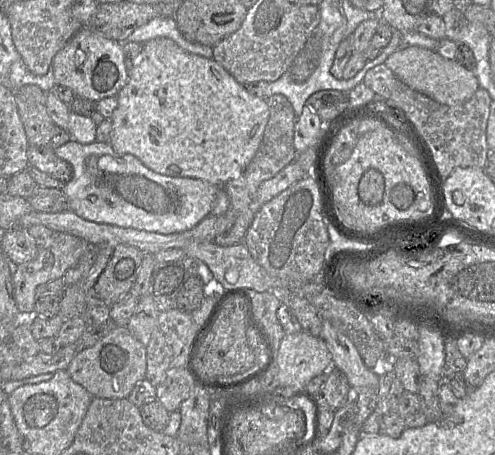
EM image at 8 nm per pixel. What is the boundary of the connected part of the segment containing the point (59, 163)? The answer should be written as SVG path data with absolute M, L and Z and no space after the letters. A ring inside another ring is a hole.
M29 145L27 149L28 164L63 183L72 178L72 166L59 158L51 146Z

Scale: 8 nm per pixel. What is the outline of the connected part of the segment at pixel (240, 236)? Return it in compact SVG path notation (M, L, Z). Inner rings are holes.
M274 94L266 98L266 103L269 107L269 119L255 156L238 178L229 180L222 186L229 197L229 207L218 218L220 234L215 237L214 243L219 246L232 246L243 241L255 216L250 209L250 204L259 186L274 177L297 156L293 141L296 116L292 104L282 94Z

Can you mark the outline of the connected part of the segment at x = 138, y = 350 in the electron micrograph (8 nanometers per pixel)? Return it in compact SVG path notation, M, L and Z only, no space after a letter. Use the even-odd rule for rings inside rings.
M114 326L106 336L93 346L77 353L66 371L93 397L128 399L135 385L146 379L146 369L146 346L138 341L126 326Z

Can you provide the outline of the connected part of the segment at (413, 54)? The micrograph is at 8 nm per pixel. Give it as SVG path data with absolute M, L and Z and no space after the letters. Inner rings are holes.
M409 46L392 53L384 64L411 89L420 92L440 104L461 105L467 102L479 88L476 75L456 60L448 60L435 50Z

